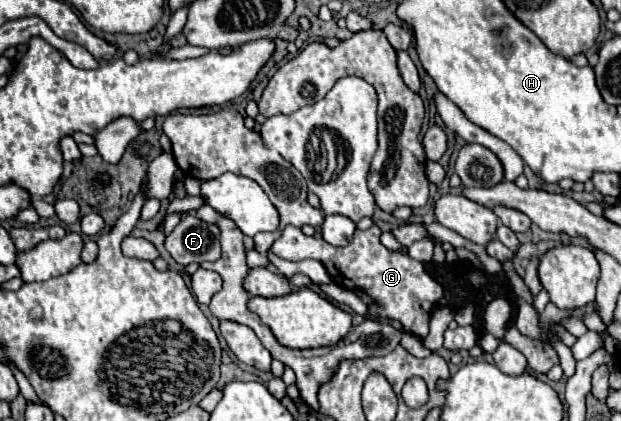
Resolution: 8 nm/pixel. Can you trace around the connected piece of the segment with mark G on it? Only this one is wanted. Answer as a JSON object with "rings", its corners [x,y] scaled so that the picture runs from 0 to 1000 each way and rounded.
{"rings":[[[602,532],[593,546],[573,546],[570,570],[560,584],[541,589],[519,565],[493,561],[477,537],[461,537],[451,556],[451,565],[438,580],[438,599],[457,618],[512,618],[528,641],[535,670],[557,689],[586,689],[602,717],[593,722],[593,751],[596,760],[628,755],[641,760],[647,770],[647,784],[657,793],[673,798],[676,808],[689,793],[689,765],[692,746],[699,736],[699,722],[712,708],[712,679],[683,641],[683,627],[660,613],[651,599],[631,599],[615,584],[612,575],[615,546]]]}

